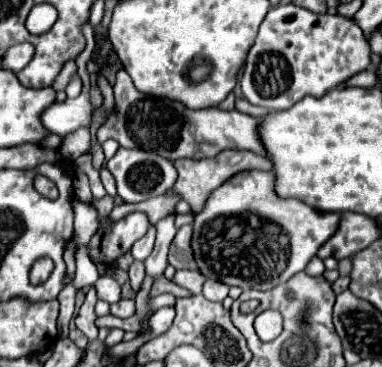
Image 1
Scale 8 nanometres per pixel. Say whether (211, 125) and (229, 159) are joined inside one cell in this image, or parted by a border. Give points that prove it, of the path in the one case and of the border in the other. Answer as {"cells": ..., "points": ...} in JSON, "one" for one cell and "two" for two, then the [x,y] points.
{"cells":"two","points":[[174,161],[181,158],[194,158],[195,160],[212,158],[217,156],[219,152],[228,149],[251,151],[259,156],[268,157]]}

